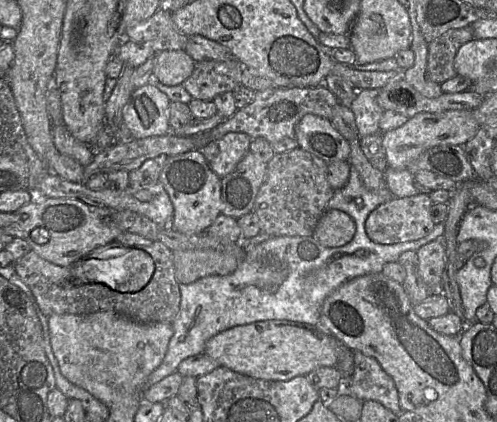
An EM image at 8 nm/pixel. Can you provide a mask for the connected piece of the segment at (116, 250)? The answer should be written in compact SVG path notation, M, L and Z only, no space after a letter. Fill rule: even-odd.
M118 242L96 250L69 267L72 269L72 283L74 285L102 283L119 292L140 291L150 282L155 271L155 263L150 254L137 247L124 246Z

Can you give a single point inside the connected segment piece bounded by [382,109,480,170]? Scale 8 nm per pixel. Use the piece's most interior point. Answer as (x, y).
(403, 145)

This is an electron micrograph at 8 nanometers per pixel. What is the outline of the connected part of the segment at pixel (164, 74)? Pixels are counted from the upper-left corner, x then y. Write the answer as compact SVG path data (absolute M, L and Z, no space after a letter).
M164 50L156 53L155 78L164 85L176 86L188 79L196 66L186 50Z

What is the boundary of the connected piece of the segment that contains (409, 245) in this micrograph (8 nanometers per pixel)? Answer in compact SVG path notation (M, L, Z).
M351 168L346 185L334 190L328 203L328 209L337 209L347 213L355 222L356 231L353 239L341 247L329 248L321 245L313 236L275 236L256 245L246 253L245 259L229 275L211 275L198 279L191 284L179 284L180 309L171 323L174 329L168 350L162 363L148 376L146 390L166 376L177 372L179 364L186 358L204 353L208 340L218 333L238 325L265 320L288 320L309 325L320 324L320 316L325 299L346 281L371 273L380 273L386 263L398 262L402 253L417 251L422 246L444 235L444 223L436 224L428 236L404 243L384 245L373 242L366 234L365 223L371 211L391 200L394 195L385 186L383 189L366 188L358 173Z

